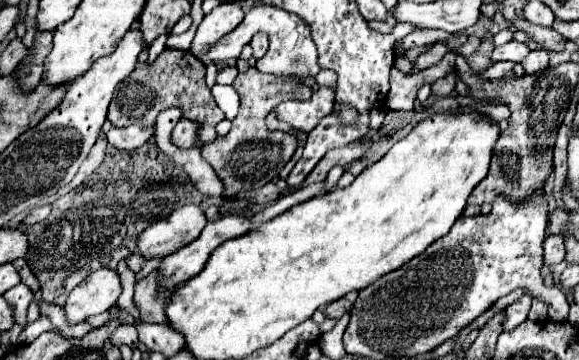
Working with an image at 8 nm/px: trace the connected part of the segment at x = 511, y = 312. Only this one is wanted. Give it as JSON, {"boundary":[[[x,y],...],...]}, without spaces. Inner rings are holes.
{"boundary":[[[524,292],[522,298],[518,298],[514,304],[510,304],[506,308],[506,326],[508,328],[516,328],[526,320],[526,314],[530,310],[530,302],[532,302],[532,296],[528,292]]]}

